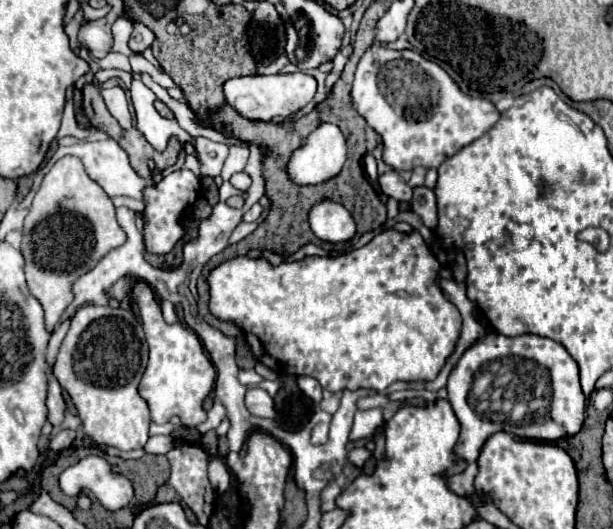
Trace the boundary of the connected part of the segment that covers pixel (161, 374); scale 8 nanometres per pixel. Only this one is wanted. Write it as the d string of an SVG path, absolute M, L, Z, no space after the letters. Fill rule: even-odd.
M142 281L134 283L132 299L140 307L142 327L146 333L148 347L150 347L150 361L140 381L138 393L146 399L152 421L168 423L172 415L178 415L182 419L182 425L186 427L196 427L204 423L206 411L202 409L202 403L204 403L204 397L212 391L216 371L208 355L204 353L198 335L192 329L184 327L182 323L176 323L176 325L164 323L160 303L154 297L154 291L146 283Z

